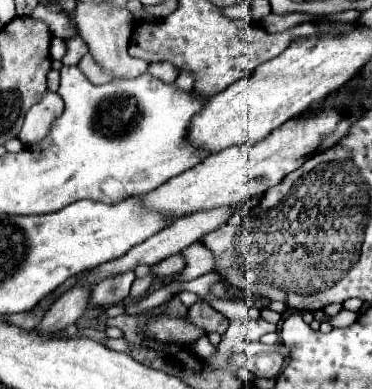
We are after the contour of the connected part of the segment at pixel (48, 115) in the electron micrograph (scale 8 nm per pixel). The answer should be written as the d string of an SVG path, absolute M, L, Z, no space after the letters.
M47 91L43 95L43 99L27 111L23 129L19 133L21 143L31 145L31 143L41 141L41 137L45 137L45 133L51 129L51 123L61 113L63 113L63 99L57 93Z

